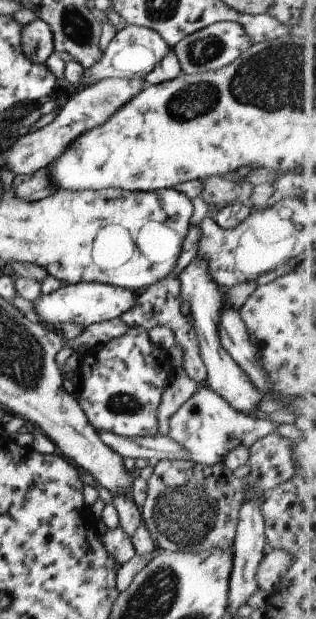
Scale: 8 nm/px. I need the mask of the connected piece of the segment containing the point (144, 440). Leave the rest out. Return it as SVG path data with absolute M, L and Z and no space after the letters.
M97 431L100 441L122 458L144 458L152 463L158 460L182 460L189 457L172 438L160 433L151 436L122 437L107 431Z

